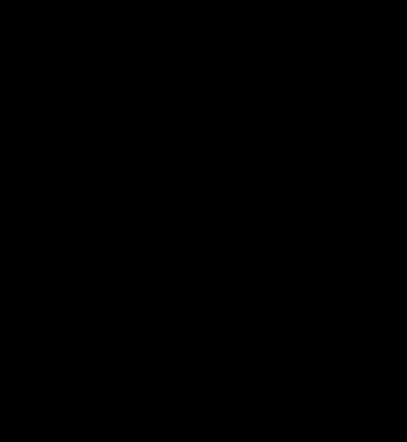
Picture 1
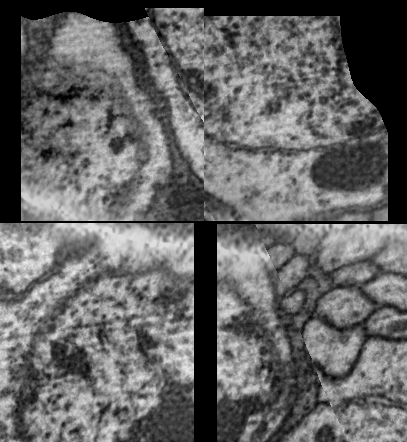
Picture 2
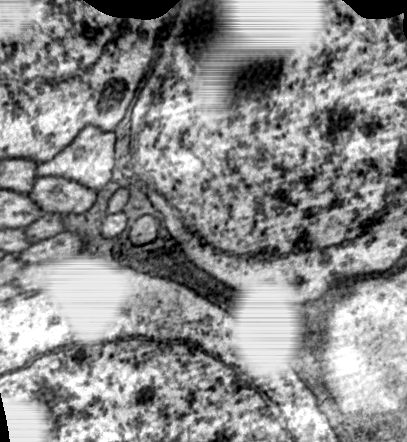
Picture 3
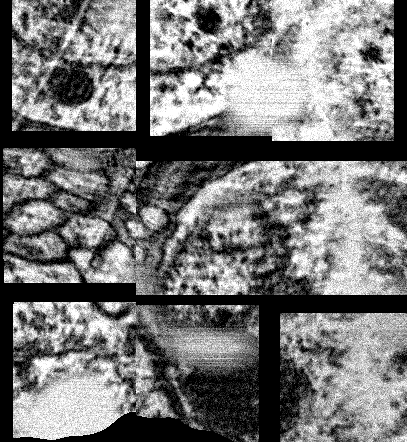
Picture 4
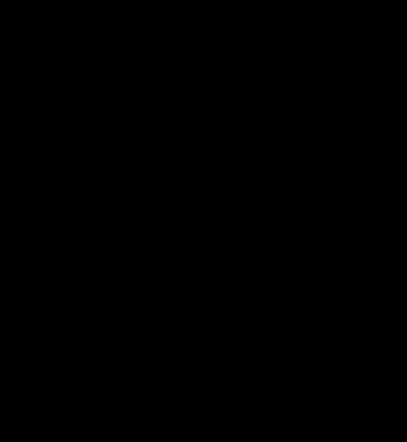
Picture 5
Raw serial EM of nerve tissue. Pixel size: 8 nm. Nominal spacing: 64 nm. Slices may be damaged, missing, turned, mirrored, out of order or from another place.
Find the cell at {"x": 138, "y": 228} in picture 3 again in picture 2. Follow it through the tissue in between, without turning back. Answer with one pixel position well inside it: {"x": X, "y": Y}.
{"x": 278, "y": 255}

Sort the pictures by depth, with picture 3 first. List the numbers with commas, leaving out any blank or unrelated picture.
3, 4, 2

